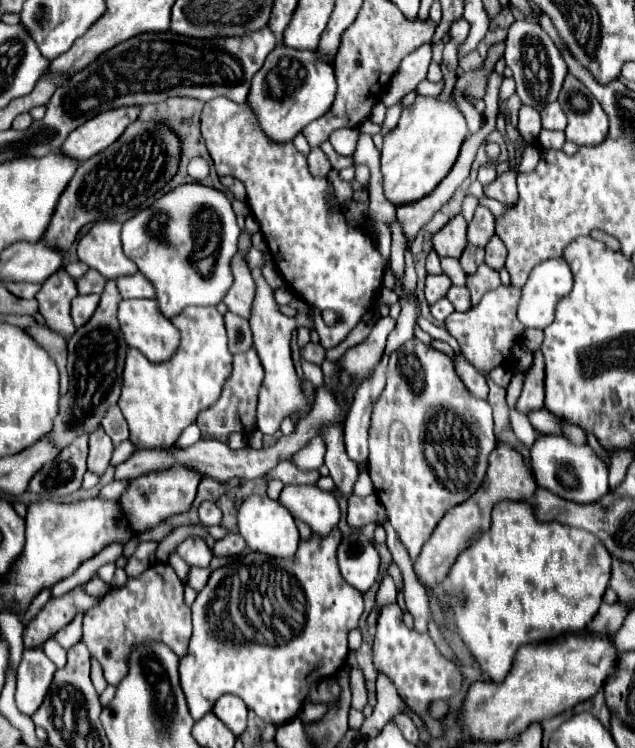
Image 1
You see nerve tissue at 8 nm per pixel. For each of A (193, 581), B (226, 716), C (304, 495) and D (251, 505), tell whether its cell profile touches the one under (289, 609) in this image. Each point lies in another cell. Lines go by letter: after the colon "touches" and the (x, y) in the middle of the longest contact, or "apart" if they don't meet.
A: touches (206, 583)
B: touches (235, 695)
C: touches (324, 535)
D: touches (274, 555)

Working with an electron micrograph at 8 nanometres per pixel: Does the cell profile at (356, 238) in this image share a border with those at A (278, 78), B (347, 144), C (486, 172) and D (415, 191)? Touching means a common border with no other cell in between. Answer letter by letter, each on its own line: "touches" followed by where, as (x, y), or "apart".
A: touches (261, 128)
B: apart
C: apart
D: apart

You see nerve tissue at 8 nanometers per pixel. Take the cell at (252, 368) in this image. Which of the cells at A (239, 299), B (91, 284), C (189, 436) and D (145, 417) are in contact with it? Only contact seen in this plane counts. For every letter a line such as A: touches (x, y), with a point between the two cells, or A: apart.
A: apart
B: apart
C: touches (199, 429)
D: touches (221, 390)

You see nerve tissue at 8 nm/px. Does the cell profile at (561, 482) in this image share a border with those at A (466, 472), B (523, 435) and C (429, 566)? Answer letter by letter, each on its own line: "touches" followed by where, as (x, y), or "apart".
A: apart
B: touches (534, 441)
C: touches (532, 474)

